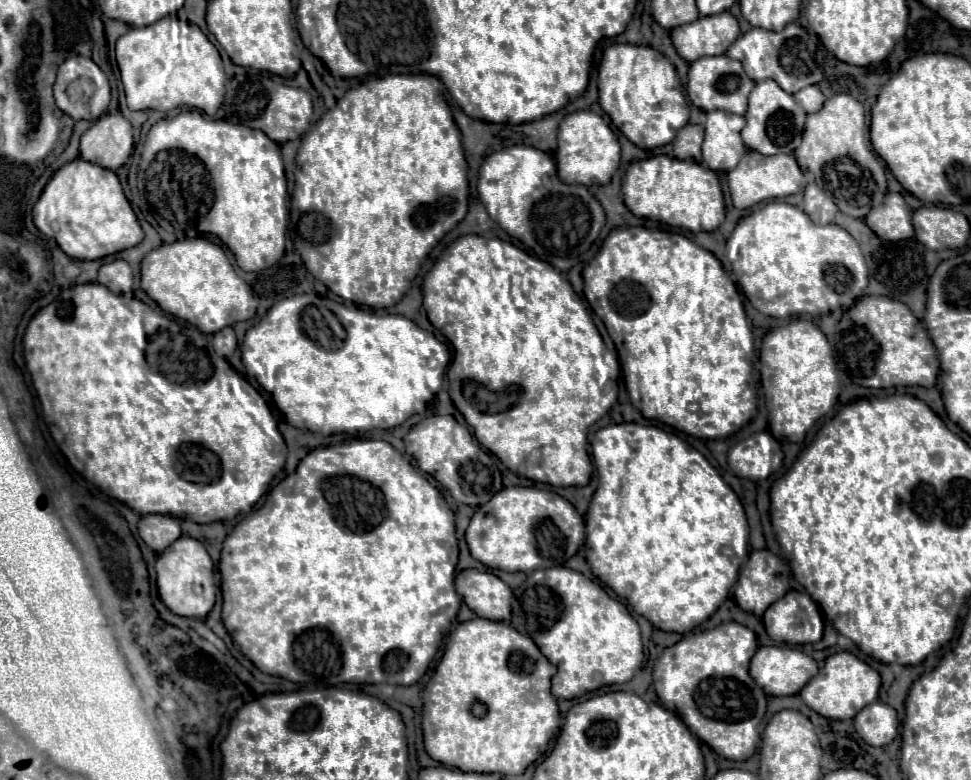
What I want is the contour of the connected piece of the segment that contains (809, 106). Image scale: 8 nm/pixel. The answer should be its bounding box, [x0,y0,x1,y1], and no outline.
[794,86,826,114]

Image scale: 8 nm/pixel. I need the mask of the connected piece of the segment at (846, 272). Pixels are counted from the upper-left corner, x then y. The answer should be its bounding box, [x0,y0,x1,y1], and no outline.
[726,202,868,318]

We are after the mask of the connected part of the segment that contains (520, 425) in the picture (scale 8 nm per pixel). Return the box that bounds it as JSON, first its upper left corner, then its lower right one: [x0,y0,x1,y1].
[422,234,618,486]

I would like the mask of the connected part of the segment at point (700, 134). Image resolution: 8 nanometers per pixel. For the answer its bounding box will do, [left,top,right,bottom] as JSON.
[672,124,704,162]

